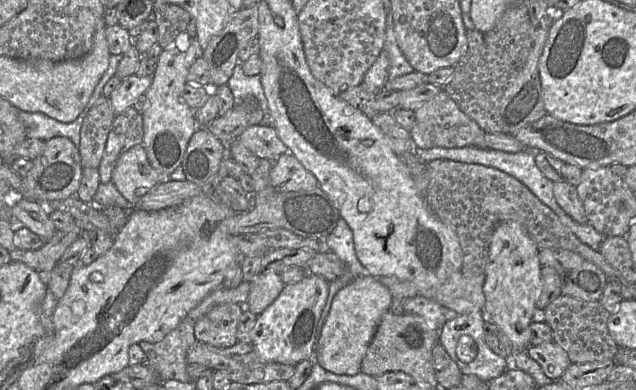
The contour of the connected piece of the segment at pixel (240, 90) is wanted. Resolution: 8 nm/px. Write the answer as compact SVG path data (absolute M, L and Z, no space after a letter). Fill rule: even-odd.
M238 62L235 66L233 74L227 84L233 94L234 105L242 104L247 97L255 97L264 113L261 125L272 126L272 117L261 83L261 76L247 76L243 71L242 64L243 63Z

